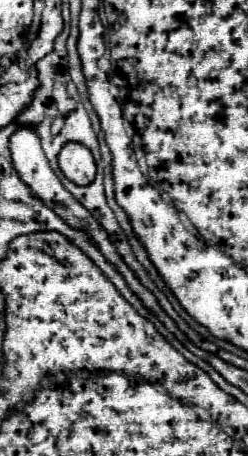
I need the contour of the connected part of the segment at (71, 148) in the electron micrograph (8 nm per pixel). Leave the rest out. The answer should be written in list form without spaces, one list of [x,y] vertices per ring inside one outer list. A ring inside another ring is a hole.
[[[68,142],[58,154],[58,162],[64,176],[78,186],[86,186],[94,180],[96,164],[86,146],[78,142]]]

